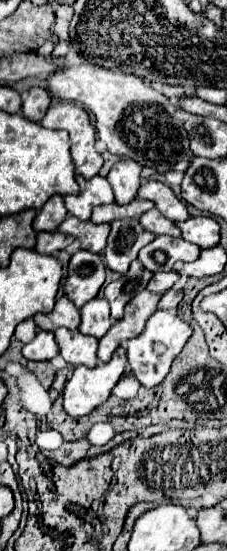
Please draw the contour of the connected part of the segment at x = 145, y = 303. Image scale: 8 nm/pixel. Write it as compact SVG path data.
M147 290L139 292L139 296L135 296L135 300L131 300L127 304L127 312L121 320L117 320L109 332L99 340L99 350L97 350L97 358L101 362L109 362L111 354L123 346L123 342L139 336L145 328L147 318L157 310L157 302L161 296L155 296Z

